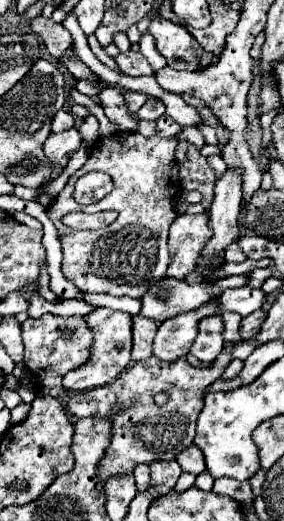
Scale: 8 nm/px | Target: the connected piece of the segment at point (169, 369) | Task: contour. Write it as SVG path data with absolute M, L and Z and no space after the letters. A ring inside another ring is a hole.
M230 348L212 362L210 368L194 368L186 358L176 362L160 362L156 356L136 362L110 384L76 392L68 400L68 412L74 418L108 418L112 422L112 438L104 458L98 466L98 478L106 482L112 476L132 474L138 464L152 464L156 460L176 460L178 454L192 444L196 420L202 410L202 394L208 384L218 380L230 364ZM166 392L170 400L164 406L154 404L154 394Z

